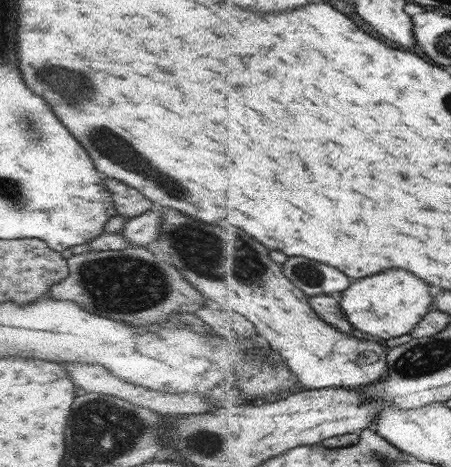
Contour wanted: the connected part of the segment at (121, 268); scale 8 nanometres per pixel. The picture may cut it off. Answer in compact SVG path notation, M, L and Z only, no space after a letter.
M130 245L124 250L87 251L72 255L67 259L67 265L68 276L53 284L48 292L52 298L78 302L92 310L92 314L128 324L162 324L172 314L199 311L206 301L169 260L160 260L146 247Z

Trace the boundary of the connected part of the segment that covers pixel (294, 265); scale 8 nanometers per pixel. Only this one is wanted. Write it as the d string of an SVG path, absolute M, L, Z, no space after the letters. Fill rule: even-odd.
M293 256L284 263L285 273L310 297L341 295L355 280L335 266L304 256Z

